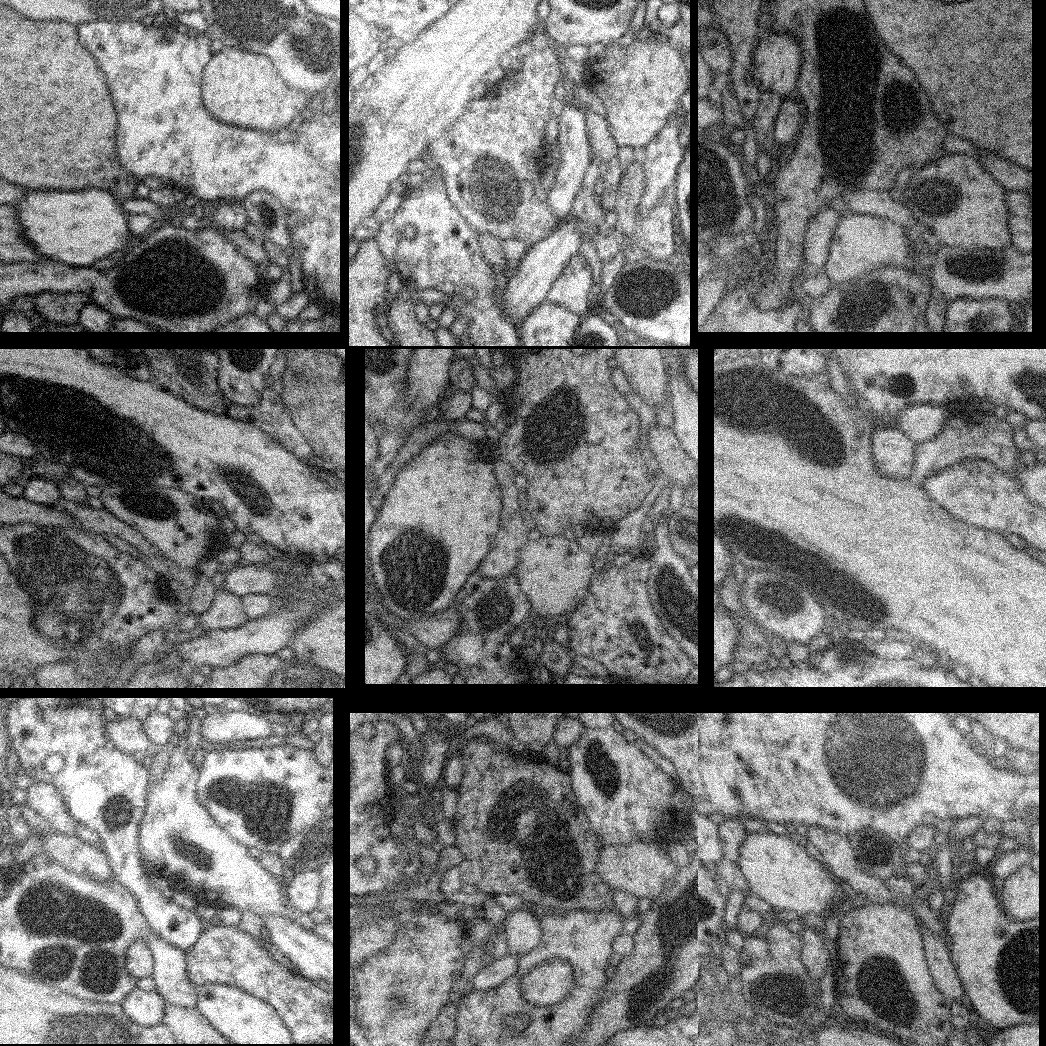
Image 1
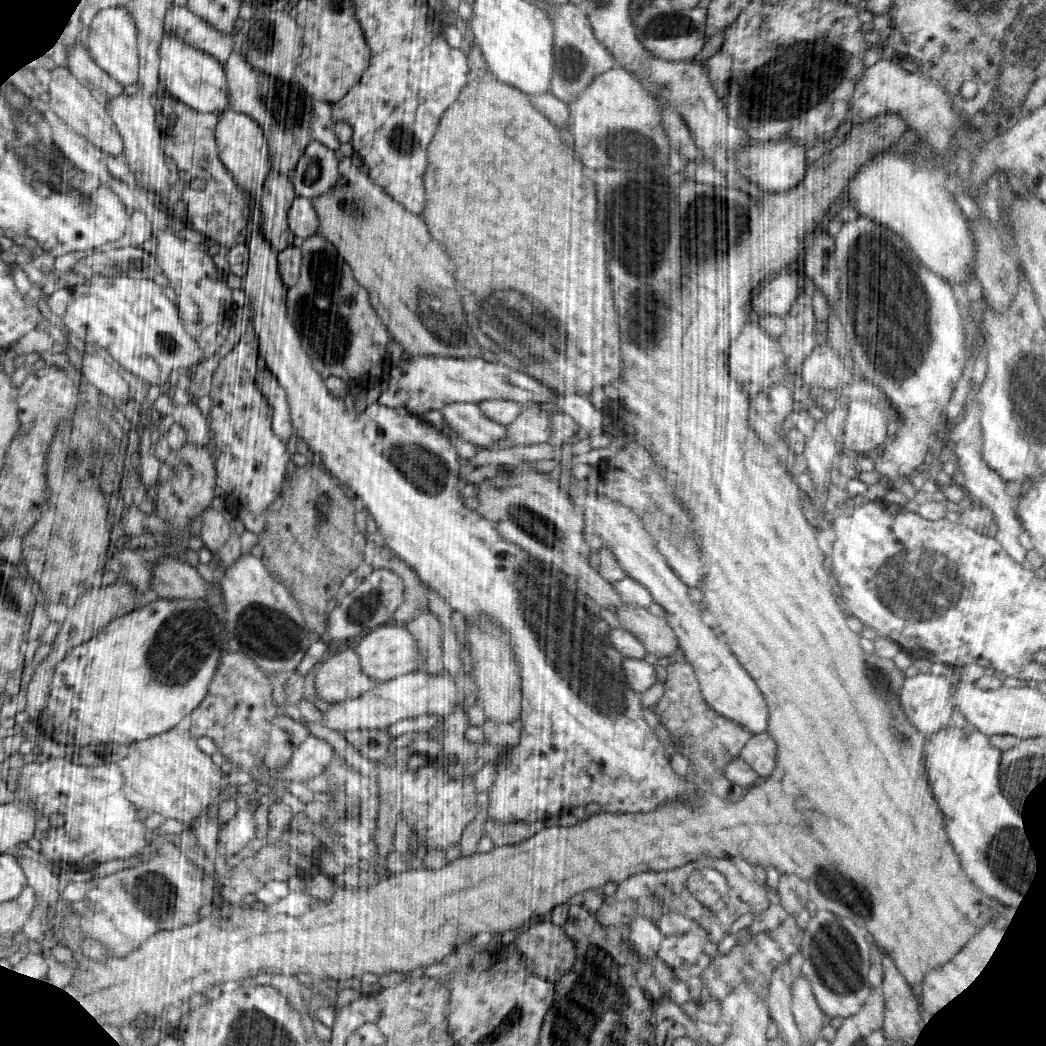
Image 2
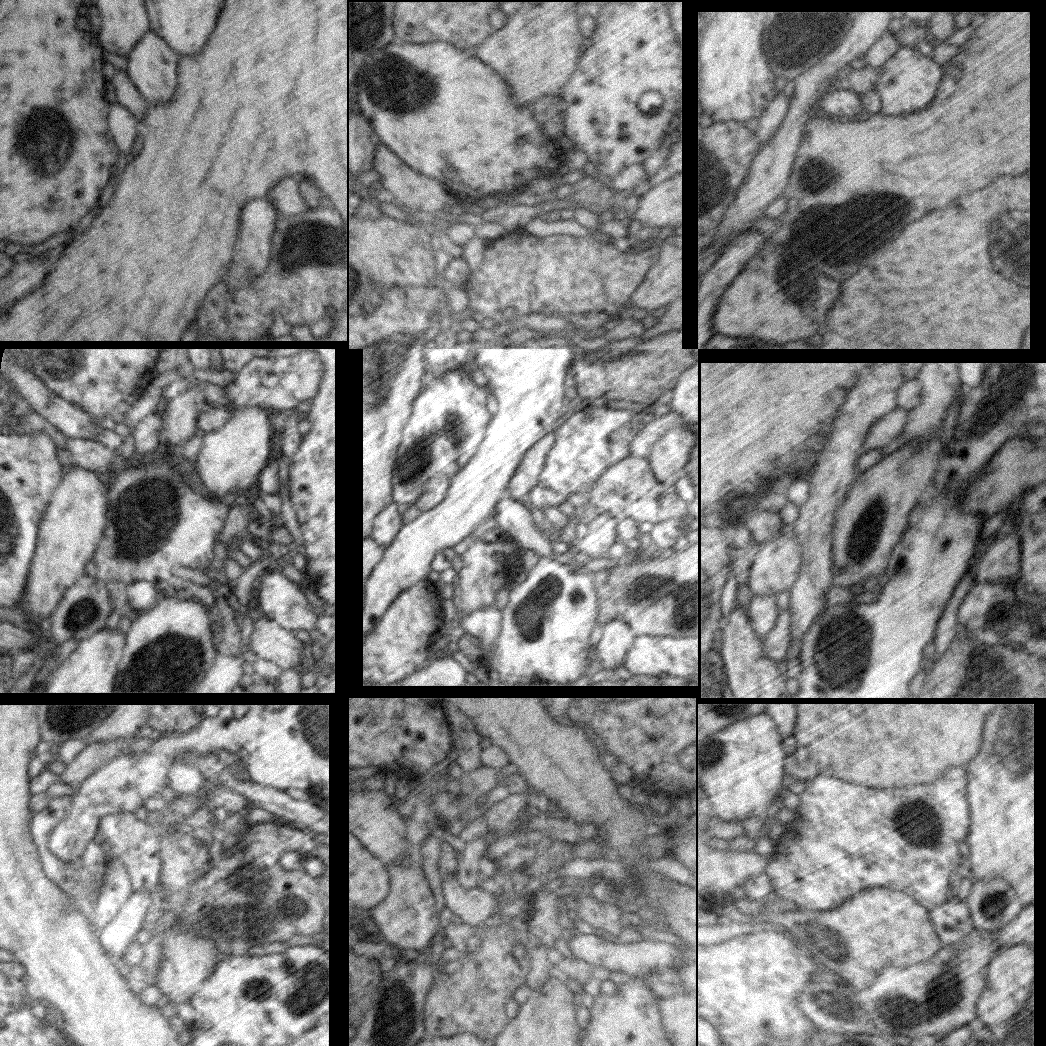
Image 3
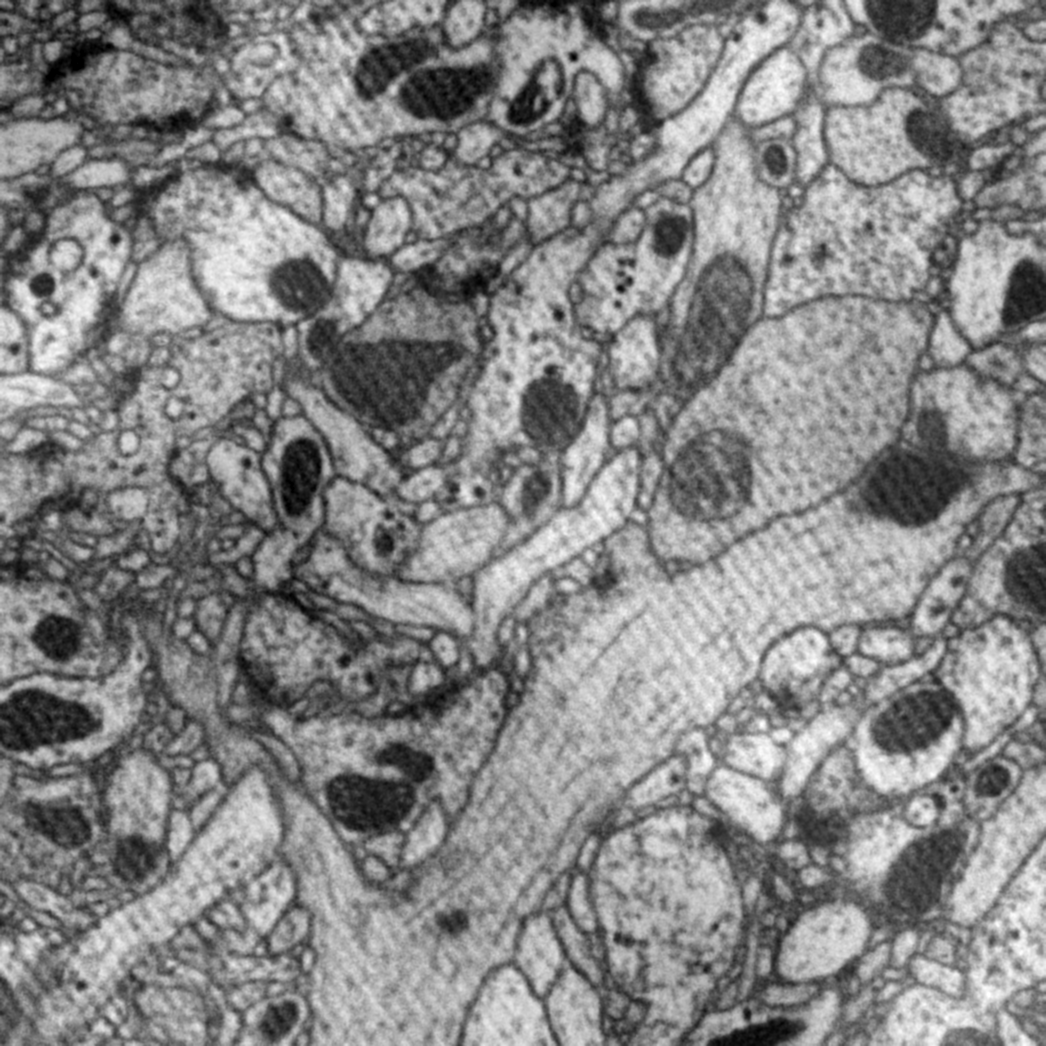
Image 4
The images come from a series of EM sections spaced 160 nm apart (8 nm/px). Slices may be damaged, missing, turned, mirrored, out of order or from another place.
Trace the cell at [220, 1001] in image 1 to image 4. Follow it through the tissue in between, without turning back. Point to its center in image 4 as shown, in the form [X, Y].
[774, 88]

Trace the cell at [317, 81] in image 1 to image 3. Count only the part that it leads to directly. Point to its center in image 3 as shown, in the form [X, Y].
[929, 1000]

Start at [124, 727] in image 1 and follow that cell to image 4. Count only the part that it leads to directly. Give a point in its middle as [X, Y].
[476, 140]

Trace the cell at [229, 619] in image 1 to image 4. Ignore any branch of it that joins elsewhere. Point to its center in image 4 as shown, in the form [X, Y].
[502, 584]

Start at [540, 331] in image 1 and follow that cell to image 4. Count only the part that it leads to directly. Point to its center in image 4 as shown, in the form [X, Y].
[380, 537]

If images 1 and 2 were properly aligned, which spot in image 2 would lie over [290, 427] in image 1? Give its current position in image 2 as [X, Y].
[357, 537]

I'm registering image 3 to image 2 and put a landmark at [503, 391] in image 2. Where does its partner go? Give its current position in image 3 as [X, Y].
[741, 606]

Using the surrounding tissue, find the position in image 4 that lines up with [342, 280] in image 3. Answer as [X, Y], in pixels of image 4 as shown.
[350, 769]

